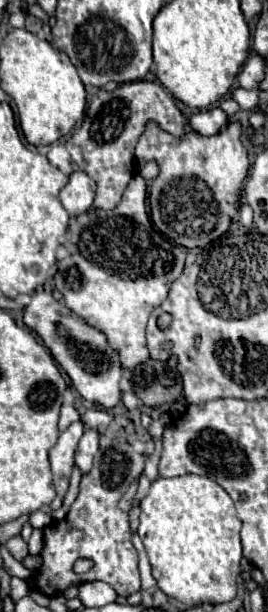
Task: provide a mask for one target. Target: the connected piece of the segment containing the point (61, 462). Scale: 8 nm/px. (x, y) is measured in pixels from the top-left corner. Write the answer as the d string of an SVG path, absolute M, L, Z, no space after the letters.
M82 421L72 423L66 431L60 433L58 443L48 453L52 475L54 475L54 487L56 487L56 499L50 503L52 511L62 505L62 499L68 491L68 481L70 481L70 473L74 467L74 451L84 431L86 431L86 425Z

